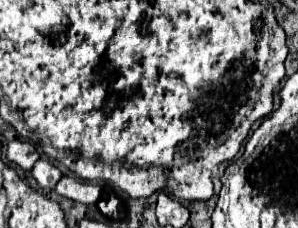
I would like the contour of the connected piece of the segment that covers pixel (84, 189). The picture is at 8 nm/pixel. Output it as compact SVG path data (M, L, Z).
M62 177L54 189L58 195L68 197L78 203L84 203L84 205L96 203L102 193L102 187L98 183L86 183L76 177Z

